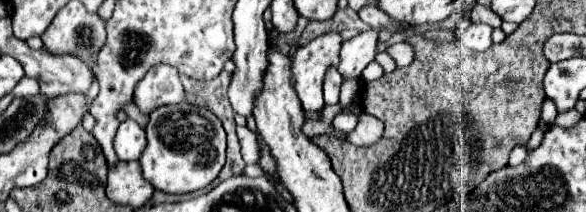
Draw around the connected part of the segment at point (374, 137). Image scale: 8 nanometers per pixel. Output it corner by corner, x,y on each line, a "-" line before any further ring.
361,113
357,127
351,133
347,133
345,139
353,145
373,145
381,139
381,135
383,135
383,123
373,115

